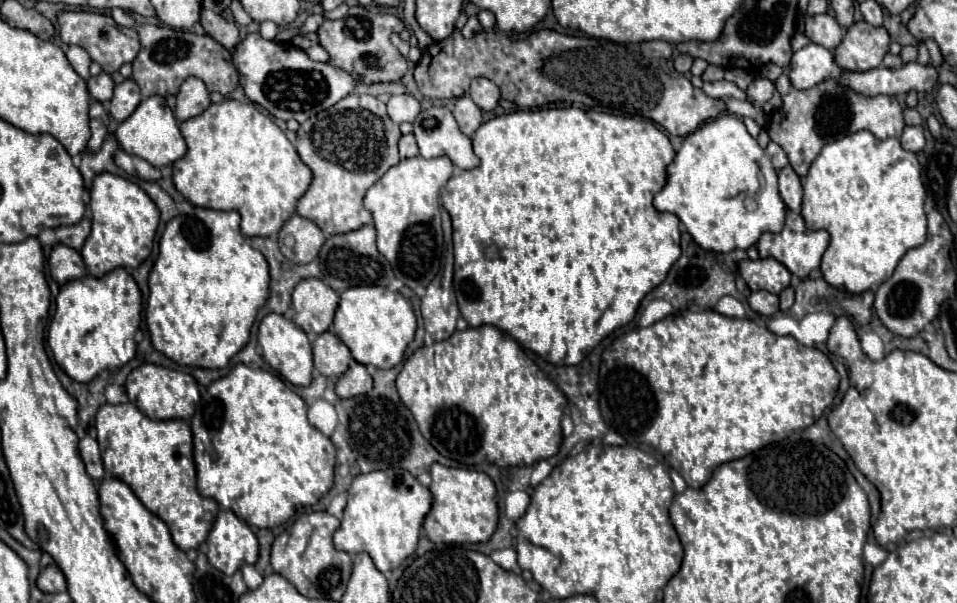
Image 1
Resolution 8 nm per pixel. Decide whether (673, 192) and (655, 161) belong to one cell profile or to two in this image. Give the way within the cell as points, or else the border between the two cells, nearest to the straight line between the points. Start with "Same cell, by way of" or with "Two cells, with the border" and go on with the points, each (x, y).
Two cells, with the border (677, 151), (674, 161), (667, 168), (666, 186), (654, 197), (653, 204), (660, 213), (676, 215), (681, 221), (682, 227)

